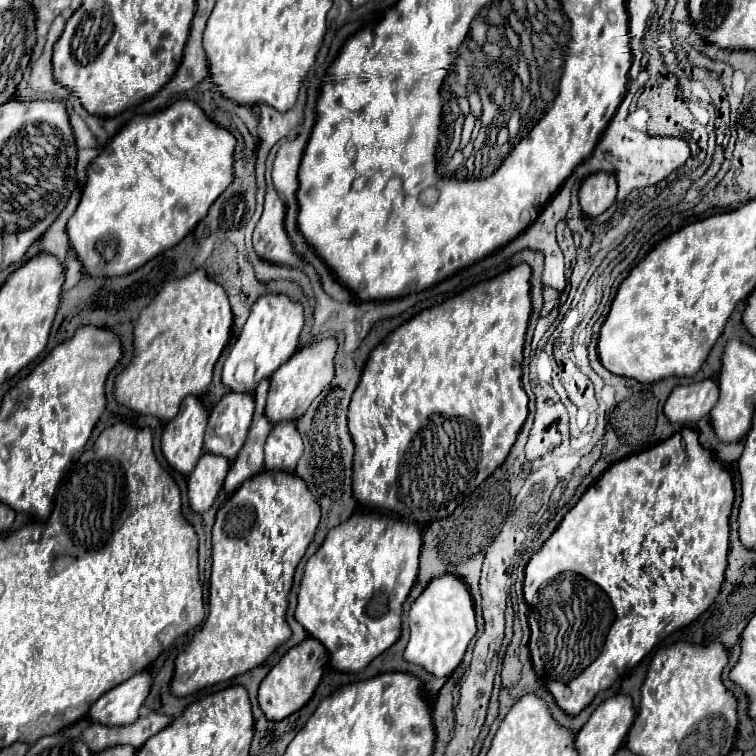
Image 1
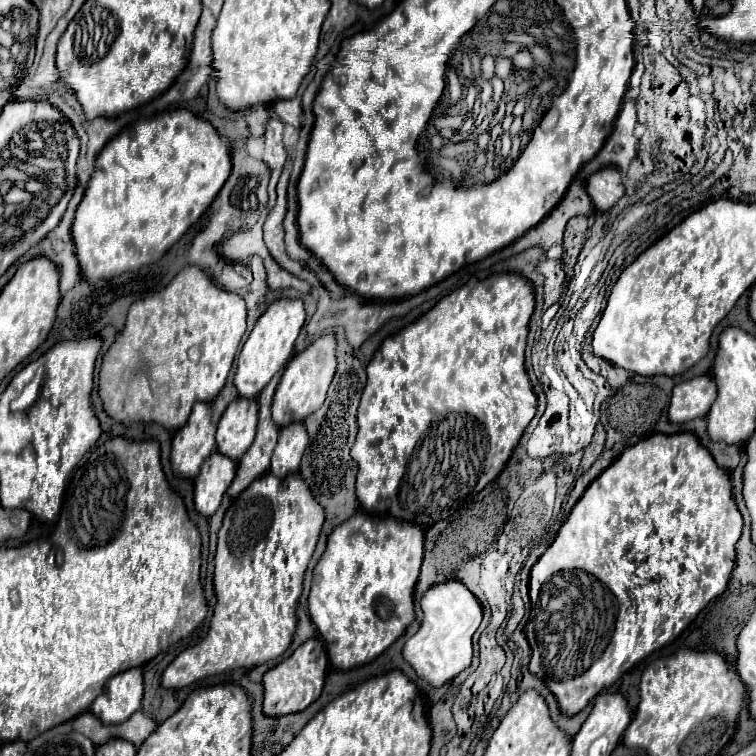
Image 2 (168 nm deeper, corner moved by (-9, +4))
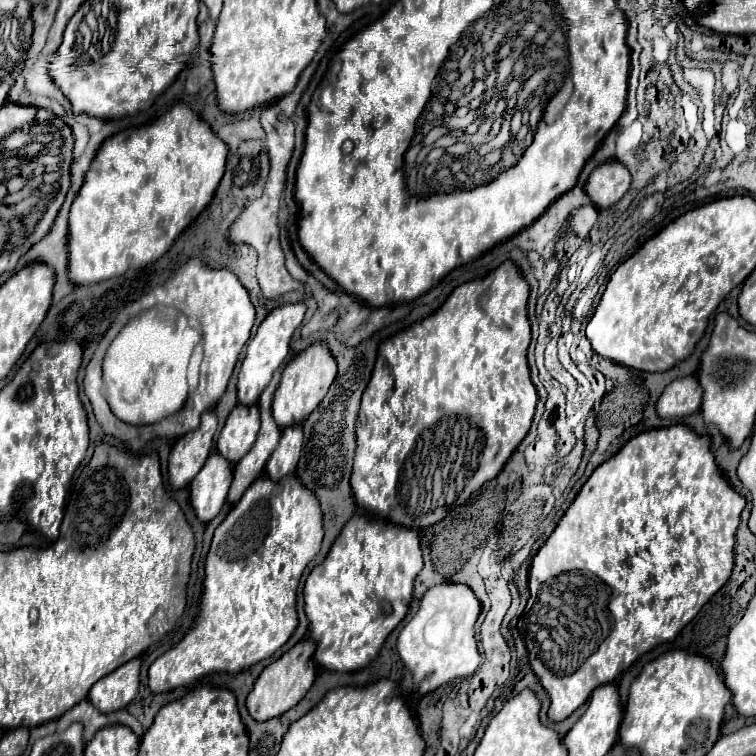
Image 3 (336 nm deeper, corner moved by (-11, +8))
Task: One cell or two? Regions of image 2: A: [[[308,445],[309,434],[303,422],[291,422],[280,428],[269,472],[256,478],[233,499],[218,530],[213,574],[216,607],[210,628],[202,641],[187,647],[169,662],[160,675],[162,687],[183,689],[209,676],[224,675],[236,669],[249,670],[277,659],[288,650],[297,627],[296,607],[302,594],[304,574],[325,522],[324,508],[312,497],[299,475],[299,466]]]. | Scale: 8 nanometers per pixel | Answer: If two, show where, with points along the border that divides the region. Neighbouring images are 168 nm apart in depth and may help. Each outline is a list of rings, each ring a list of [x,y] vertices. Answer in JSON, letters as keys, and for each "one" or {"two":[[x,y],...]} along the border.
{"A":{"two":[[269,472],[280,478],[289,473],[298,473]]}}

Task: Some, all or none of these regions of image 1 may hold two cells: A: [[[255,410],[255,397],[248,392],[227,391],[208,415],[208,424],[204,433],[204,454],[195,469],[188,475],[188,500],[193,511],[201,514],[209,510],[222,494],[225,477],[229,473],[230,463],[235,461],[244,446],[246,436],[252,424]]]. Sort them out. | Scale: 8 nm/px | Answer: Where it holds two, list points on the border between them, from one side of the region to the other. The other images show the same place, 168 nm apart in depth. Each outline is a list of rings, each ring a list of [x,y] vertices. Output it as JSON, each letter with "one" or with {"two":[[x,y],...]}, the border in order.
{"A":{"two":[[204,451],[224,456],[229,463]]}}

